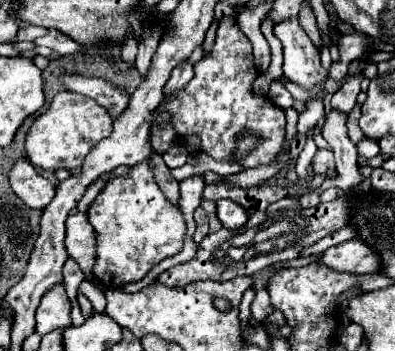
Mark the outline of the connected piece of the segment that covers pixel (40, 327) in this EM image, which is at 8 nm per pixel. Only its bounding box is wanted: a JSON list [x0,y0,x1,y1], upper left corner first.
[37,284,69,334]

